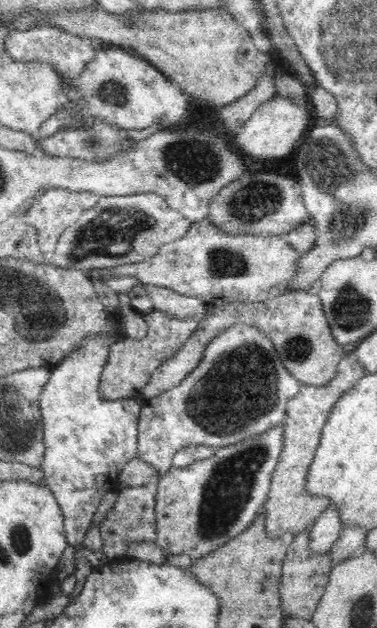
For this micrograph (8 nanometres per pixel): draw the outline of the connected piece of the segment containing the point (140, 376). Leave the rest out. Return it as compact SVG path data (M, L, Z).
M159 310L152 311L148 316L147 335L142 340L124 336L110 345L108 360L101 374L99 393L106 400L122 400L122 398L139 398L150 376L158 366L174 358L174 354L184 346L184 342L194 334L197 322L185 318L170 318Z

